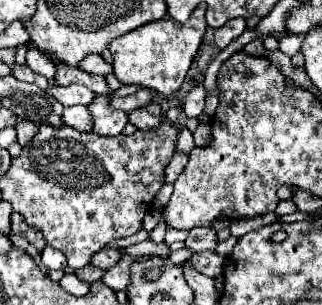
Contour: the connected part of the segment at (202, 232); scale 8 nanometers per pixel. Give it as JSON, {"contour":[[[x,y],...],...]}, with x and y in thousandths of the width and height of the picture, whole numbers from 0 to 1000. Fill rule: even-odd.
{"contour":[[[630,744],[593,751],[575,803],[599,823],[668,823],[680,803],[674,757],[668,751],[630,751]]]}

